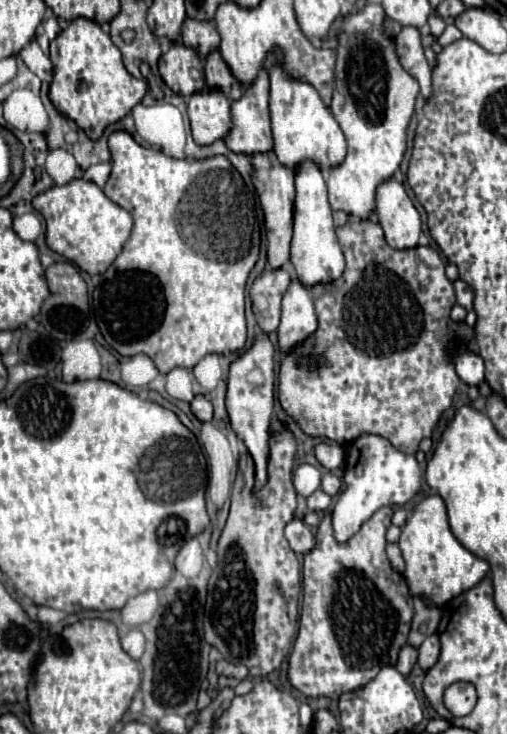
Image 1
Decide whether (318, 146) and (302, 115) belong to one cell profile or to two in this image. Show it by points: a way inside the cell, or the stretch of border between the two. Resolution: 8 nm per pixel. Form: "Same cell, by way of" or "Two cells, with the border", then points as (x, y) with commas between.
Same cell, by way of (316, 132)

